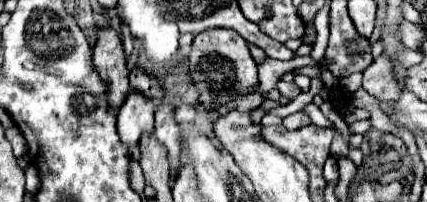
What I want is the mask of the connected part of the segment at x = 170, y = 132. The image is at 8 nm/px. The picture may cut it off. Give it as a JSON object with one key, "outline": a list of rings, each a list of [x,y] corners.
{"outline":[[[161,104],[155,112],[155,138],[167,148],[167,160],[173,170],[181,168],[181,146],[179,146],[179,126],[173,120],[173,104]]]}

